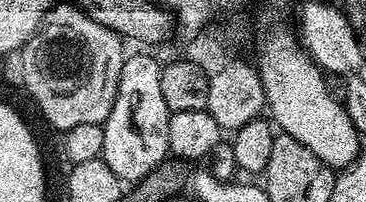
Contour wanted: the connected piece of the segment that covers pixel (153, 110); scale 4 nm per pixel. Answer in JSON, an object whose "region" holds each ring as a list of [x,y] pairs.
{"region":[[[128,54],[121,65],[121,77],[117,85],[117,97],[109,117],[102,123],[105,129],[105,145],[101,158],[117,177],[124,181],[138,181],[152,171],[169,155],[169,121],[171,111],[161,94],[160,60],[151,55]]]}

